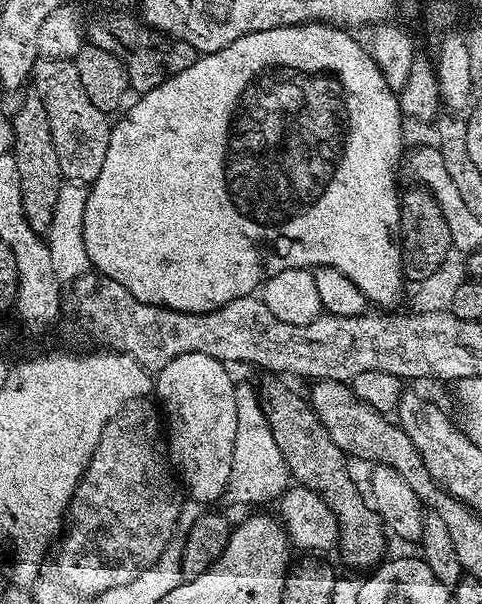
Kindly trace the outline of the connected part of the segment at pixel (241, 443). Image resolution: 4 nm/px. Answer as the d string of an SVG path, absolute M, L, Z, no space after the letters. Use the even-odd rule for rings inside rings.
M236 385L235 395L240 408L245 408L245 417L237 428L237 440L235 441L237 453L231 469L231 483L227 485L226 497L232 498L235 502L267 502L271 497L274 499L276 496L282 495L283 491L287 489L289 485L287 465L281 456L281 448L277 448L277 440L273 438L273 432L267 423L267 417L263 411L263 404L259 401L256 387L254 385Z

